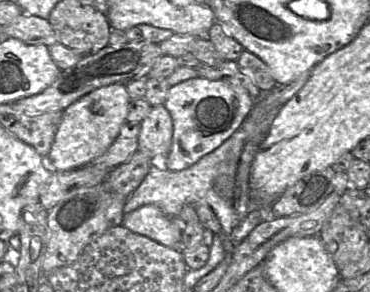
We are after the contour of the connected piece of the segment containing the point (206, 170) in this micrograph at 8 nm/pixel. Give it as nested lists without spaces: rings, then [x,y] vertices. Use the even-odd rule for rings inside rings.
[[[253,99],[252,109],[239,128],[217,149],[200,158],[189,168],[181,171],[160,170],[151,164],[149,172],[141,184],[128,196],[123,214],[134,211],[143,205],[155,205],[166,216],[176,219],[185,204],[207,203],[218,219],[222,231],[225,231],[226,235],[230,235],[233,227],[238,223],[233,209],[233,201],[225,201],[215,192],[214,180],[218,175],[236,177],[239,159],[246,141],[250,137],[261,137],[262,143],[266,138],[280,108],[266,111],[265,107],[258,106],[259,102]]]

